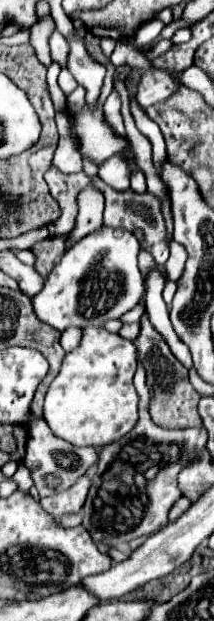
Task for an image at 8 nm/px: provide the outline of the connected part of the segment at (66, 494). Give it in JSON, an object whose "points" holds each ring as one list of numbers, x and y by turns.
{"points":[[86,473,70,489,40,499,40,505,46,509,46,513,50,513,54,517,60,517,64,513,76,513,82,509,88,489,90,489,90,477]]}

